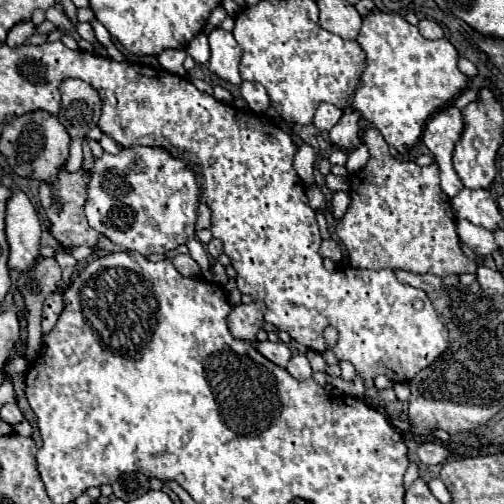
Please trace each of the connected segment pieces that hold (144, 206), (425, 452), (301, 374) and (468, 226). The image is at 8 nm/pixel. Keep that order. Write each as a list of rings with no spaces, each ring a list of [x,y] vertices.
[[[131,146],[121,148],[119,154],[103,152],[101,158],[93,160],[87,182],[87,202],[85,216],[91,228],[101,236],[109,238],[123,250],[135,250],[143,256],[161,254],[187,244],[195,236],[197,208],[199,208],[201,188],[197,184],[197,174],[183,160],[175,158],[167,148],[161,146]]]
[[[423,442],[417,450],[419,460],[433,466],[433,464],[445,464],[449,460],[449,448],[441,442]]]
[[[295,354],[291,356],[287,368],[285,368],[295,380],[307,380],[311,378],[311,366],[309,366],[309,360],[303,356],[303,354]]]
[[[457,222],[457,234],[461,236],[461,242],[465,242],[477,256],[491,256],[497,250],[491,230],[483,226],[475,226],[471,222]]]

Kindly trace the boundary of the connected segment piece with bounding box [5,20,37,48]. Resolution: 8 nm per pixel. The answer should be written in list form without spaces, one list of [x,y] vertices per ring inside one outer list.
[[[31,20],[21,22],[21,24],[17,24],[17,26],[13,26],[13,28],[9,30],[9,36],[7,36],[5,44],[11,46],[11,48],[21,46],[21,44],[25,44],[25,40],[27,40],[29,36],[33,36],[35,32],[37,32],[37,28],[35,28],[35,24],[33,24]]]

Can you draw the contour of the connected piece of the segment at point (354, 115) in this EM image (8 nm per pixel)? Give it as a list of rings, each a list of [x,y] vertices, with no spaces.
[[[351,110],[351,112],[345,112],[343,118],[339,120],[339,124],[329,132],[331,140],[343,148],[343,150],[355,150],[361,146],[361,140],[359,140],[359,120],[361,120],[361,114]]]

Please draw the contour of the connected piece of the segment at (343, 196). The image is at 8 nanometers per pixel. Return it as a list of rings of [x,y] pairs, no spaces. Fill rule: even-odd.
[[[335,192],[333,200],[331,200],[331,212],[333,212],[333,216],[343,216],[343,212],[347,210],[347,204],[349,204],[347,192]]]

